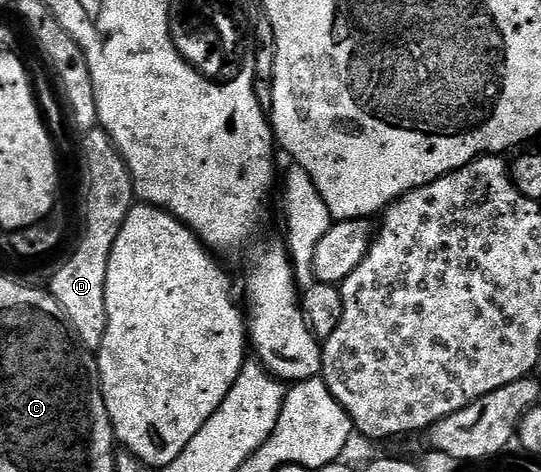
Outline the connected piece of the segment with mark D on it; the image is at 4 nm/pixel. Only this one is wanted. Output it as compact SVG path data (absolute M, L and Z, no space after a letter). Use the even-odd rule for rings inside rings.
M96 126L82 133L83 157L79 168L83 171L83 237L75 253L60 266L51 280L49 291L59 303L75 339L88 350L98 350L105 338L107 311L105 310L105 278L109 258L117 234L121 234L125 218L133 207L131 171L123 156L115 149L111 135Z

